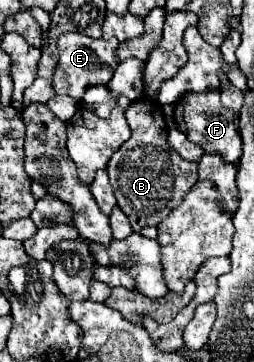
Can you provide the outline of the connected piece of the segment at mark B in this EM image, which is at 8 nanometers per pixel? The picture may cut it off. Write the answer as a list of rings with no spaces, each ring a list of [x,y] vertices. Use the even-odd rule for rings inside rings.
[[[139,98],[129,104],[125,118],[133,130],[131,138],[111,156],[107,174],[117,196],[117,206],[127,214],[135,232],[143,226],[157,226],[183,196],[197,182],[197,162],[187,162],[167,146],[167,124],[163,118],[161,104],[151,98]]]

